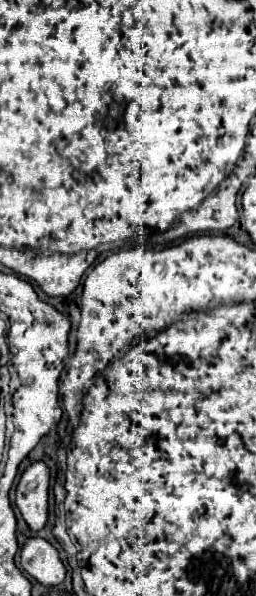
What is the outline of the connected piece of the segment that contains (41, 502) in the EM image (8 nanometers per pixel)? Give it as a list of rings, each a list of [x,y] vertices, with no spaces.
[[[34,461],[16,487],[16,505],[32,531],[40,531],[48,521],[48,489],[50,469],[44,461]]]

